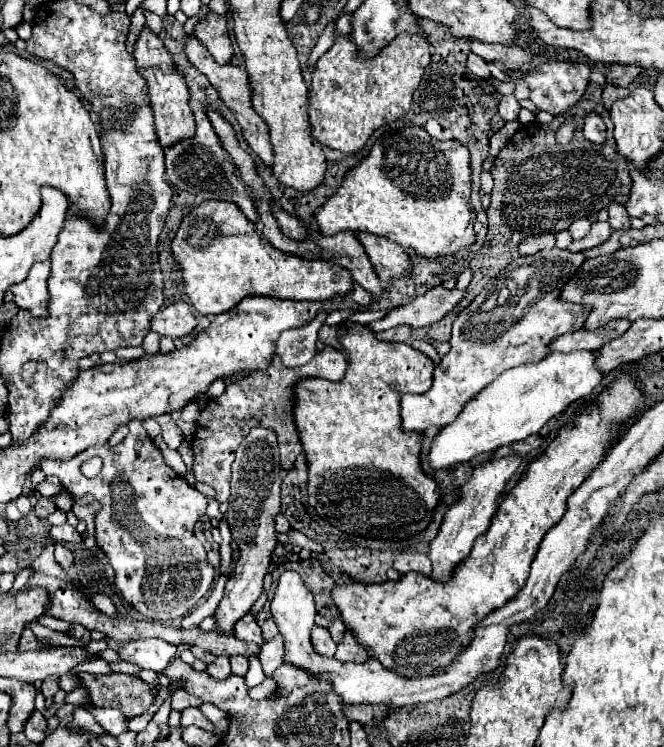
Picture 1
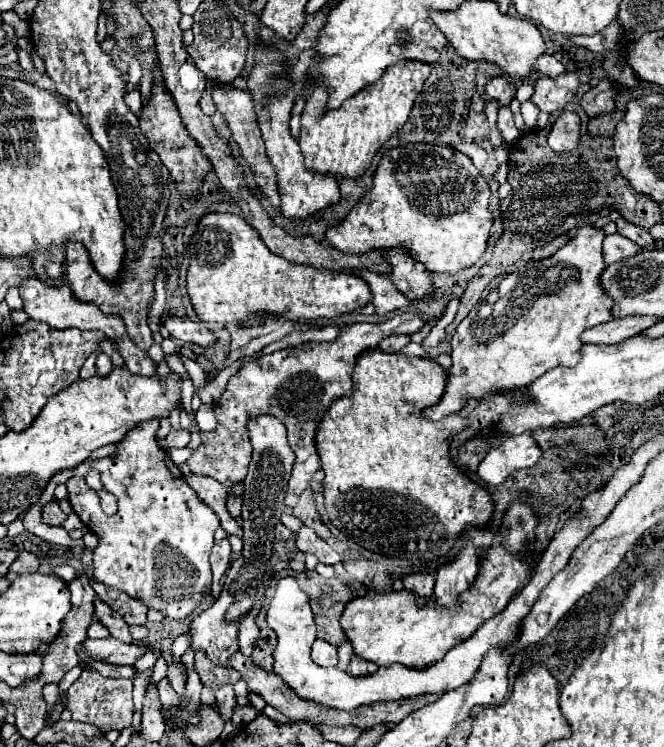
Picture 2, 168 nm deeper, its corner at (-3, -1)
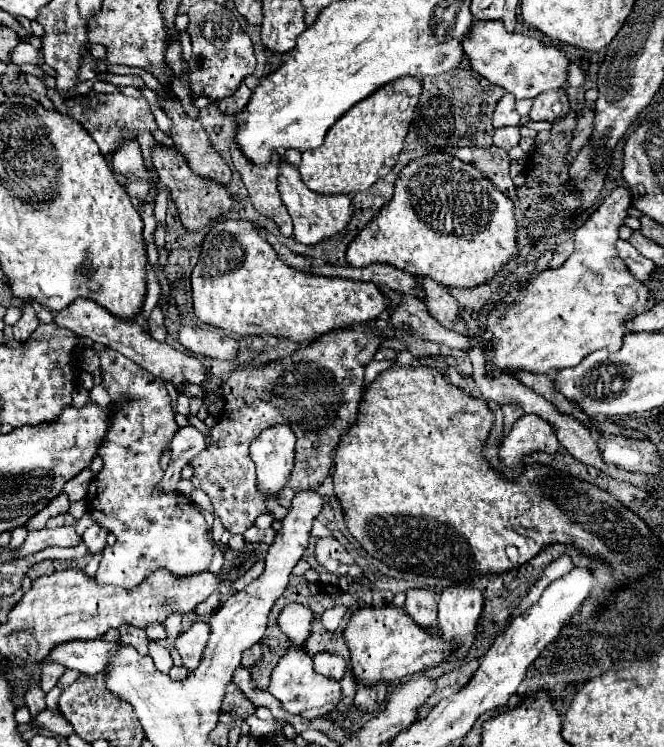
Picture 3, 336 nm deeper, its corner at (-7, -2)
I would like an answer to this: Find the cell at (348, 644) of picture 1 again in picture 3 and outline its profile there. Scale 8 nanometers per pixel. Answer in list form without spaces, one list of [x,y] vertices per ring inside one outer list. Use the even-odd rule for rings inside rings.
[[[379,681],[379,683],[373,683],[373,685],[359,683],[357,693],[355,693],[355,705],[359,709],[371,713],[371,711],[379,709],[381,701],[385,699],[385,693],[387,693],[387,683],[385,681]]]

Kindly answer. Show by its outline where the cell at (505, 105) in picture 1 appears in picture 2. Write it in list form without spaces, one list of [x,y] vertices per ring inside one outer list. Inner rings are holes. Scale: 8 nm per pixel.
[[[499,108],[499,114],[497,114],[497,130],[501,134],[501,138],[511,144],[519,138],[519,130],[515,128],[513,124],[513,114],[509,108]]]

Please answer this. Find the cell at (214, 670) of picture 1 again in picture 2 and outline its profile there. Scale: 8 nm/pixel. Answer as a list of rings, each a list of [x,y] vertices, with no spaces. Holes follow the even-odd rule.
[[[225,684],[225,686],[219,686],[217,692],[215,692],[215,698],[217,698],[217,712],[221,714],[221,718],[225,722],[231,720],[233,716],[233,710],[235,710],[235,694],[233,694],[233,686],[231,684]]]

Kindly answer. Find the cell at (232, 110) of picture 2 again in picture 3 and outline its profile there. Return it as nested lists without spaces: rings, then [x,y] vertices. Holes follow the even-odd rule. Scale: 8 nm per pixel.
[[[233,141],[231,159],[235,169],[241,173],[241,179],[249,191],[249,197],[255,209],[261,215],[273,219],[285,237],[293,237],[293,223],[277,189],[277,175],[279,175],[279,163],[281,163],[277,153],[271,155],[271,161],[267,165],[255,165],[243,155],[239,145]]]

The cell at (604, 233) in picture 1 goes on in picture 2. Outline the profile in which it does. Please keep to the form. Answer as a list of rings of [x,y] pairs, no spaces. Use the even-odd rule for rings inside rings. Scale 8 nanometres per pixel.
[[[611,234],[603,242],[603,256],[605,256],[607,264],[631,258],[633,254],[639,254],[639,252],[641,252],[641,248],[621,234]]]

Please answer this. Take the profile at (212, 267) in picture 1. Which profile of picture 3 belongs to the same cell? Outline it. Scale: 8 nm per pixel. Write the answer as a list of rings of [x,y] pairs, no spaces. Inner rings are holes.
[[[221,221],[211,227],[203,239],[199,261],[191,273],[193,287],[193,309],[199,321],[237,333],[237,335],[275,335],[287,337],[299,343],[309,343],[315,337],[327,333],[329,329],[347,327],[351,323],[363,323],[375,319],[389,307],[385,295],[377,289],[375,283],[339,279],[339,277],[321,277],[297,271],[279,259],[275,249],[259,237],[251,221]]]

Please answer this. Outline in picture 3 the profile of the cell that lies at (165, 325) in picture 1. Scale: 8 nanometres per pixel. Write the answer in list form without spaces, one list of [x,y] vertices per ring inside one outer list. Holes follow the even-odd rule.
[[[181,327],[179,329],[179,343],[203,357],[213,359],[233,359],[237,355],[237,341],[235,337],[227,333],[219,333],[215,329],[203,329],[203,327]]]

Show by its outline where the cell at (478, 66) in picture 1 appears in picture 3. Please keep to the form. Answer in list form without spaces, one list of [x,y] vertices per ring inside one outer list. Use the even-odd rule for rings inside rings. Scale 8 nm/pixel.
[[[505,93],[501,97],[501,101],[497,101],[495,113],[493,113],[493,125],[501,127],[501,125],[519,125],[519,115],[515,111],[515,97]]]

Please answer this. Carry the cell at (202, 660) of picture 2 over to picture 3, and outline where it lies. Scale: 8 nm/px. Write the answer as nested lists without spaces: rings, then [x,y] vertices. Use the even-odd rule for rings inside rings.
[[[229,683],[227,685],[227,693],[225,693],[225,699],[223,699],[223,705],[221,705],[223,711],[233,711],[233,713],[241,713],[243,719],[255,711],[253,703],[249,703],[249,699],[245,699],[245,695],[233,685]]]

